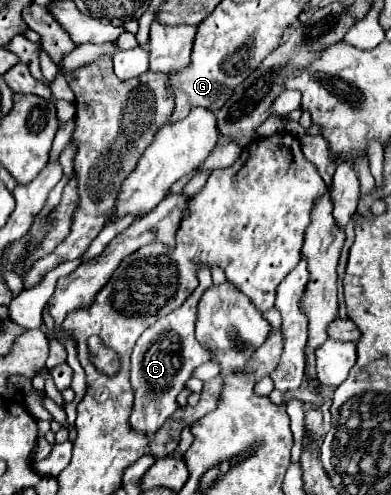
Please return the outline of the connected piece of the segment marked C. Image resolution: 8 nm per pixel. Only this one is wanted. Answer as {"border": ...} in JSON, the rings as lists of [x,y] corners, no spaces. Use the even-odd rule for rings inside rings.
{"border":[[[200,267],[198,271],[198,287],[188,295],[188,299],[168,313],[166,317],[158,319],[152,327],[148,327],[134,351],[132,351],[132,361],[130,361],[130,383],[134,391],[134,405],[132,405],[132,415],[130,415],[130,427],[134,431],[144,431],[144,435],[154,435],[160,425],[176,411],[176,395],[186,387],[186,381],[192,377],[194,369],[200,367],[202,363],[212,361],[212,353],[198,343],[194,337],[194,327],[196,327],[196,311],[200,297],[204,291],[212,285],[210,269]]]}

